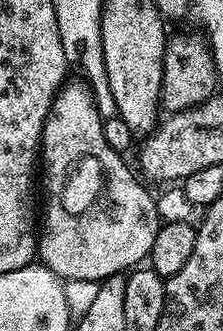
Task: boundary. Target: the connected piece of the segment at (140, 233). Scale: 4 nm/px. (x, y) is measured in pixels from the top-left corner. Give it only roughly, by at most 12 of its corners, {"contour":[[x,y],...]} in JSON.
{"contour":[[88,83],[41,134],[39,259],[62,281],[146,262],[163,216]]}

